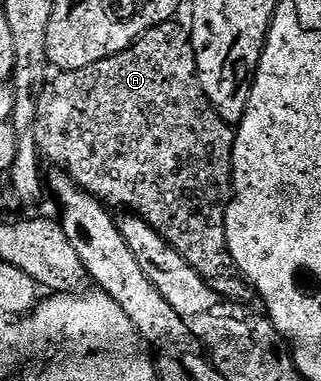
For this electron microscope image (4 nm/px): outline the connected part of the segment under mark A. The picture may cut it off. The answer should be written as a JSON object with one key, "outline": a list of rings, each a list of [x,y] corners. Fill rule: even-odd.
{"outline":[[[174,20],[164,22],[155,28],[151,28],[147,33],[130,44],[126,50],[111,56],[107,60],[99,60],[99,64],[91,64],[91,68],[72,68],[58,73],[51,82],[51,94],[53,98],[45,96],[40,102],[37,117],[39,124],[34,128],[35,140],[38,142],[40,157],[51,161],[57,165],[58,171],[64,172],[81,187],[82,190],[93,194],[110,208],[116,206],[126,206],[126,211],[132,212],[136,217],[142,218],[179,256],[186,258],[197,270],[204,271],[205,266],[229,266],[231,259],[227,240],[225,239],[225,208],[229,204],[231,191],[233,189],[233,139],[235,137],[234,127],[228,126],[215,112],[211,100],[203,92],[199,84],[197,75],[197,53],[193,47],[193,39],[190,31],[180,26],[180,21]]]}

